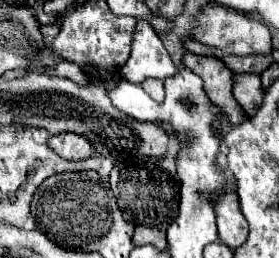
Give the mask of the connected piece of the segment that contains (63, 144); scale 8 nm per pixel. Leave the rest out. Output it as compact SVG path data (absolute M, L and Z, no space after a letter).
M63 132L63 134L51 136L47 144L65 160L83 160L93 154L91 142L85 136L79 136L73 132Z

